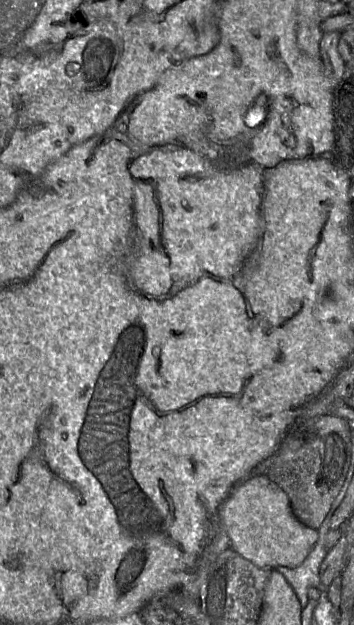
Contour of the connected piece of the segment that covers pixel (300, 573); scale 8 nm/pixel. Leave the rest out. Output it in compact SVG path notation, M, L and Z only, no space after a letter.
M337 495L332 501L328 514L320 527L317 529L319 531L317 543L309 552L304 561L297 567L290 568L287 566L277 566L272 568L278 570L284 575L286 580L295 591L301 608L304 608L309 601L307 593L310 587L316 587L321 593L327 593L326 587L321 583L319 569L324 558L328 554L328 550L325 547L325 536L330 529L330 520L333 515L333 513L330 512L336 499Z

